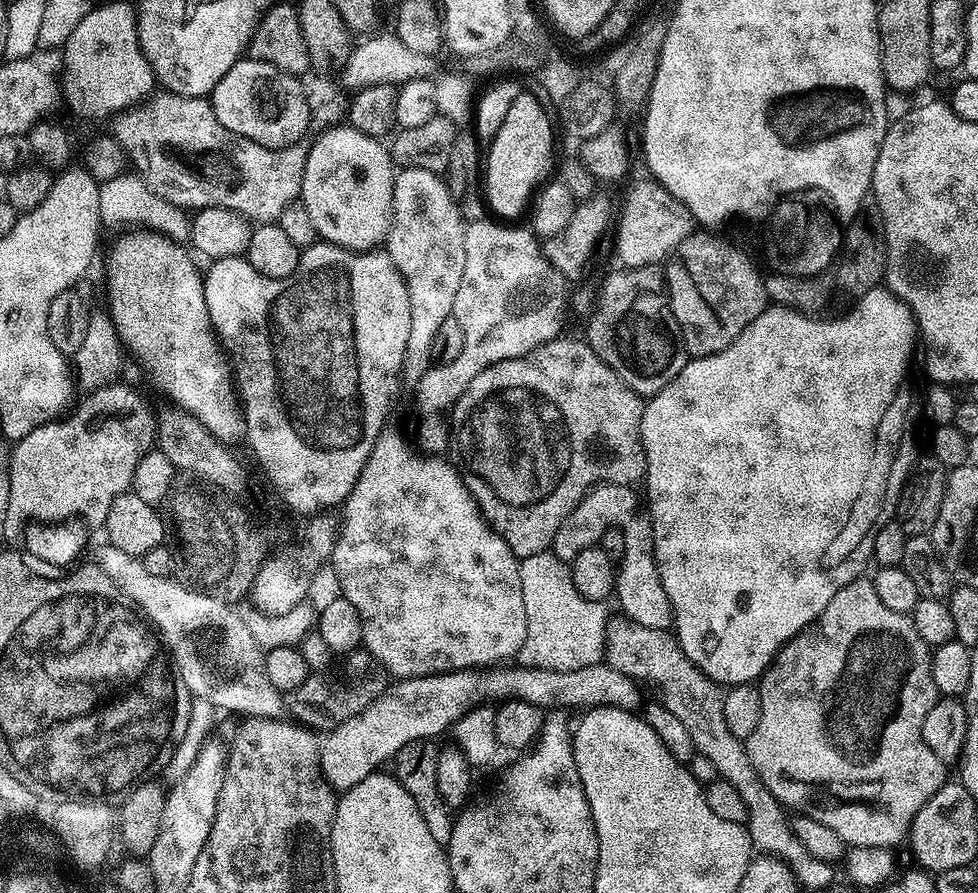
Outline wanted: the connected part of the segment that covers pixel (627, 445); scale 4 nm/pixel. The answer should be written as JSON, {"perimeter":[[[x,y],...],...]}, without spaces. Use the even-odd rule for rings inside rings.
{"perimeter":[[[564,339],[549,340],[547,344],[538,346],[530,354],[510,358],[506,362],[498,362],[494,366],[482,370],[482,374],[478,374],[478,378],[474,378],[474,382],[470,382],[470,386],[466,386],[466,390],[450,409],[451,463],[459,472],[462,482],[470,490],[474,502],[480,507],[480,513],[484,515],[485,522],[503,538],[506,546],[510,546],[510,550],[517,558],[551,549],[554,534],[558,534],[558,526],[562,526],[562,522],[572,513],[574,506],[578,506],[580,499],[597,484],[632,486],[644,479],[644,443],[640,437],[640,431],[642,430],[645,401],[633,388],[626,386],[624,379],[613,368],[606,366],[606,362],[602,362],[602,358],[598,358],[598,354],[594,354],[594,350],[587,342],[583,339]]]}

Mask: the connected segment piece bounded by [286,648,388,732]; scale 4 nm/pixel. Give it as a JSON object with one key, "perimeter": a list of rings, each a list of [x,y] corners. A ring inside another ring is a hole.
{"perimeter":[[[365,649],[347,653],[343,664],[336,671],[312,672],[305,682],[286,696],[286,712],[297,723],[322,732],[336,728],[347,718],[360,714],[388,687],[388,675],[384,668]]]}

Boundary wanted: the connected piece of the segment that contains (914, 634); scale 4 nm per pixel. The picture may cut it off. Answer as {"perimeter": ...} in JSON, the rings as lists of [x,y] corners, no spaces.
{"perimeter":[[[861,578],[842,586],[842,590],[838,590],[838,594],[830,598],[826,610],[822,610],[822,614],[813,624],[803,628],[792,640],[784,643],[758,681],[762,698],[762,719],[754,734],[750,734],[746,747],[750,762],[754,762],[754,770],[758,770],[770,794],[774,794],[774,798],[779,800],[785,809],[814,818],[822,822],[822,826],[830,826],[830,830],[834,830],[834,834],[838,834],[838,838],[842,838],[845,845],[853,848],[878,846],[889,850],[895,849],[895,844],[903,845],[918,810],[922,810],[922,806],[926,806],[926,802],[930,802],[930,798],[934,798],[934,794],[946,782],[945,761],[940,760],[938,754],[934,754],[934,750],[930,750],[930,746],[926,746],[922,738],[922,722],[926,722],[926,714],[930,714],[938,699],[934,678],[930,674],[931,661],[932,653],[928,644],[918,638],[918,630],[914,630],[911,615],[903,616],[898,614],[898,610],[888,609],[878,599],[871,579]]]}

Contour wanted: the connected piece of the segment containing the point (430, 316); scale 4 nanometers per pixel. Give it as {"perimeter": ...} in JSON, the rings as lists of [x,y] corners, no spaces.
{"perimeter":[[[401,167],[394,178],[392,199],[392,227],[388,229],[386,251],[408,287],[410,294],[410,342],[413,353],[427,353],[438,326],[452,315],[454,294],[462,283],[462,270],[466,270],[466,242],[464,241],[465,220],[460,213],[457,197],[450,194],[447,183],[437,173],[421,168]]]}

